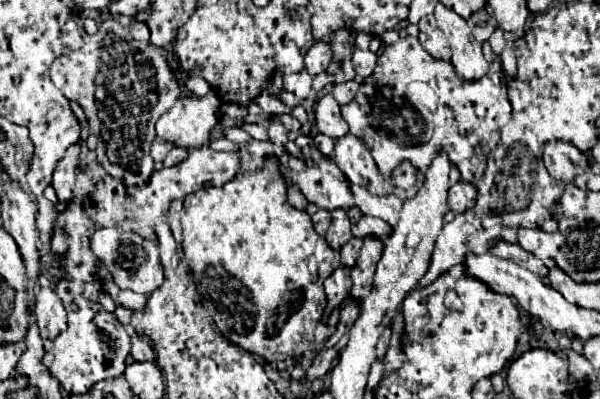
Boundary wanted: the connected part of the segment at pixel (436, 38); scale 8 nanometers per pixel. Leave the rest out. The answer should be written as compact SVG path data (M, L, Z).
M437 27L431 29L431 31L427 31L427 33L419 33L417 39L421 41L421 45L425 47L425 51L427 51L433 59L441 59L441 61L447 61L447 59L449 59L449 55L451 55L449 45L447 45L443 33L441 33Z

